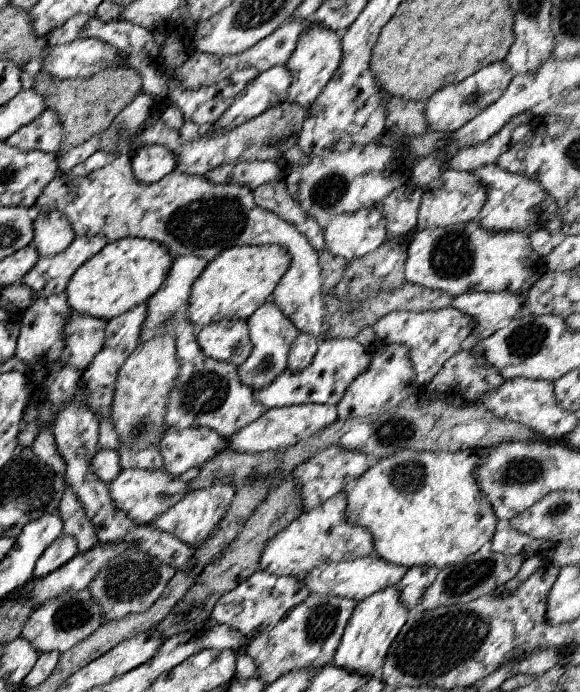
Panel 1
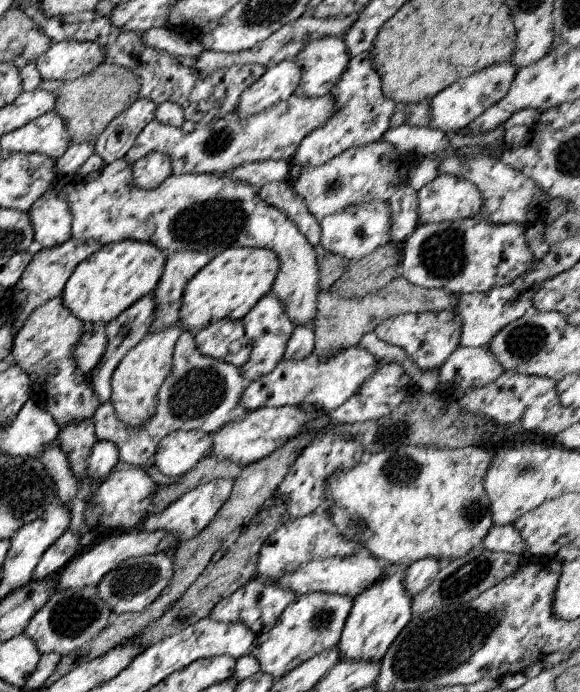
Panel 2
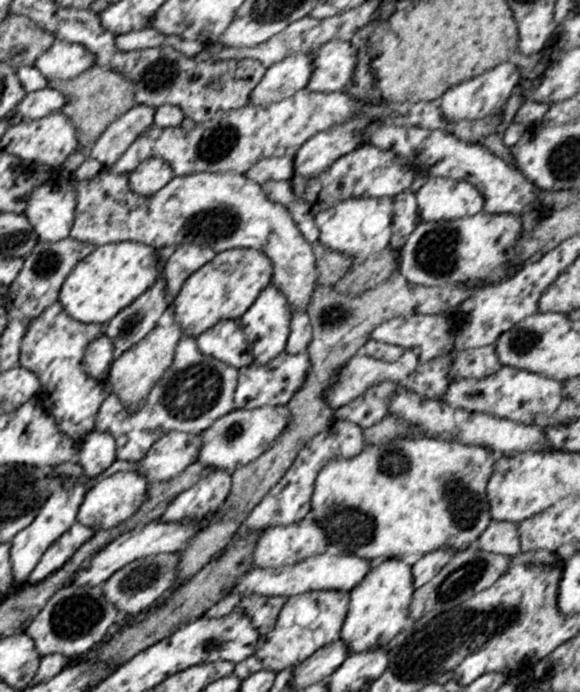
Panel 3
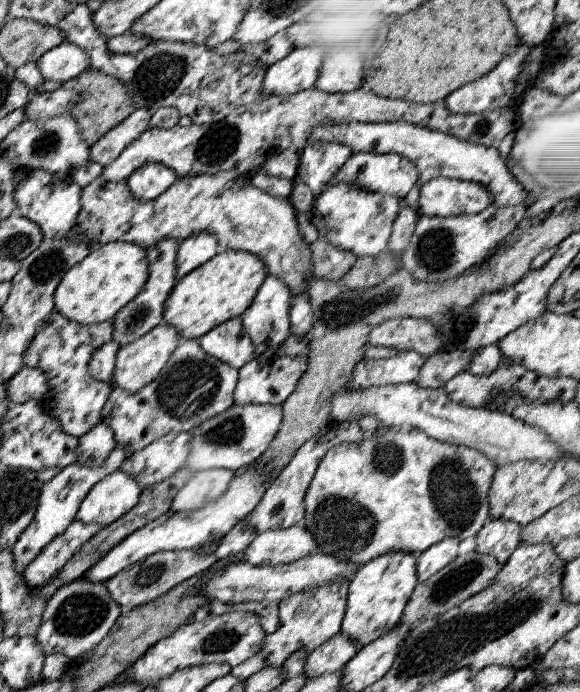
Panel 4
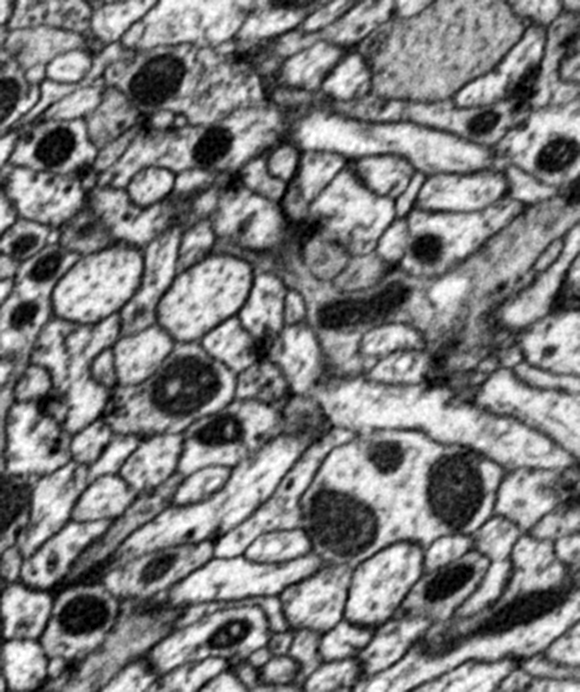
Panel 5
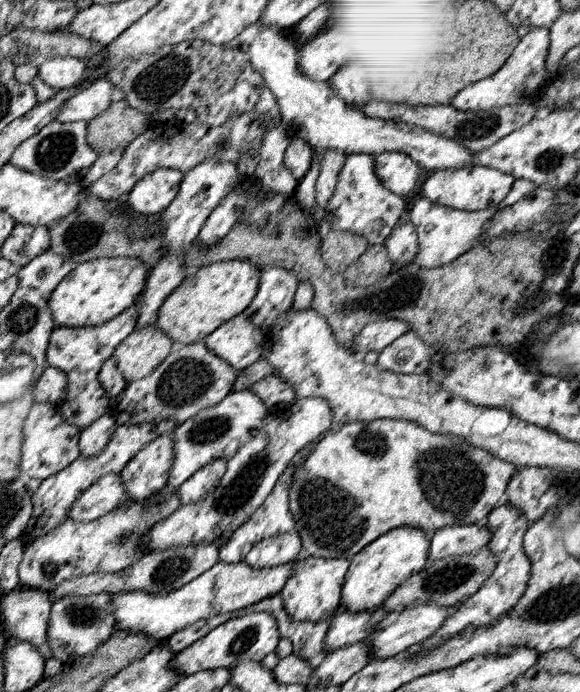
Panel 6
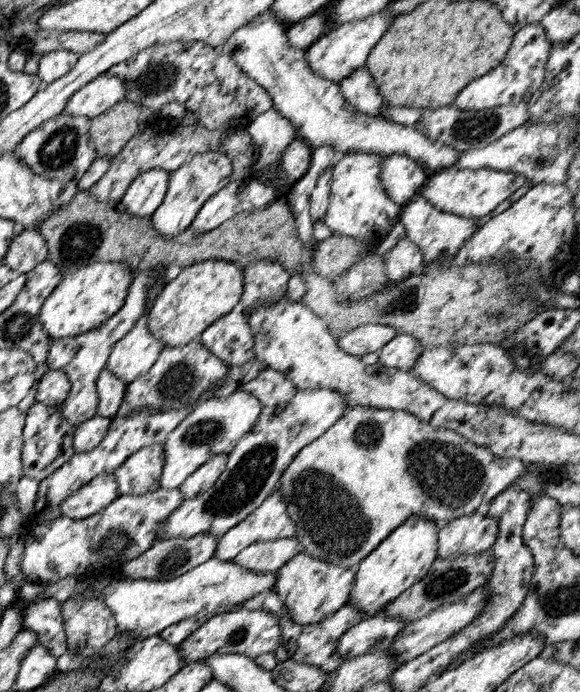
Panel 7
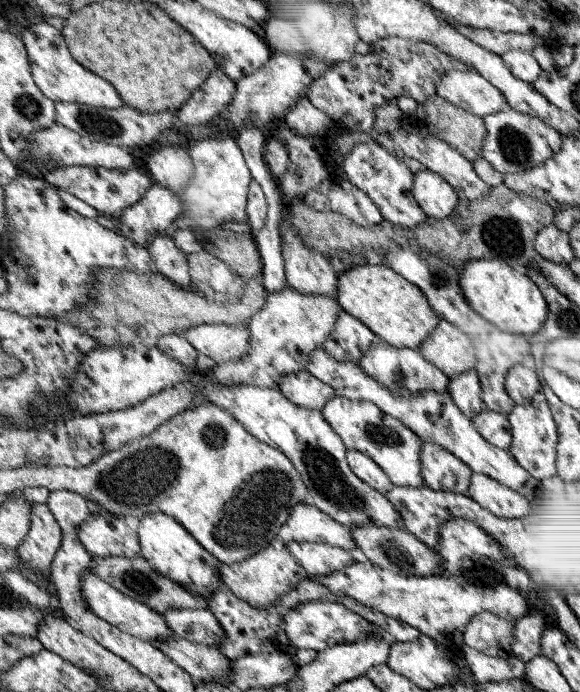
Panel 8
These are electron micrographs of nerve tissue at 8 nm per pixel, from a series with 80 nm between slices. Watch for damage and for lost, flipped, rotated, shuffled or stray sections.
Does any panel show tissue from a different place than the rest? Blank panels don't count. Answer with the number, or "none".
none

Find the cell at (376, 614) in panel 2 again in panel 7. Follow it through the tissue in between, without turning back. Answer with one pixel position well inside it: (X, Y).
(405, 555)

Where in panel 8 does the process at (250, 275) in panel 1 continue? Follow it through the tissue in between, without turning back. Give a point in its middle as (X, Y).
(394, 310)

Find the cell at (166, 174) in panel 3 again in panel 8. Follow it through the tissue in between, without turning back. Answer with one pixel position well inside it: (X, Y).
(434, 195)

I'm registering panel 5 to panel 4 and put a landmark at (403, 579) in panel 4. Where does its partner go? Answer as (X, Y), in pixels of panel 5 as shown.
(403, 578)

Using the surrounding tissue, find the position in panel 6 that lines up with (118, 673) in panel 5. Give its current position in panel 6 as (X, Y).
(118, 678)

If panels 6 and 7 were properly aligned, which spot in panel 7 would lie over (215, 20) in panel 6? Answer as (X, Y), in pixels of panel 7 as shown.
(210, 23)

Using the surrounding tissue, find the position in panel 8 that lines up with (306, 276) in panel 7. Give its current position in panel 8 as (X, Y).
(269, 274)

